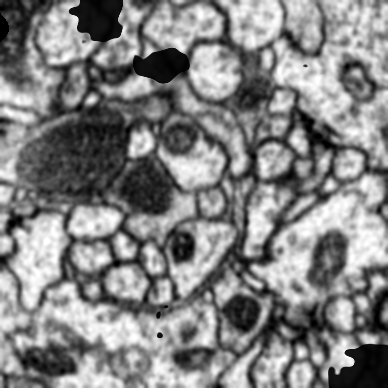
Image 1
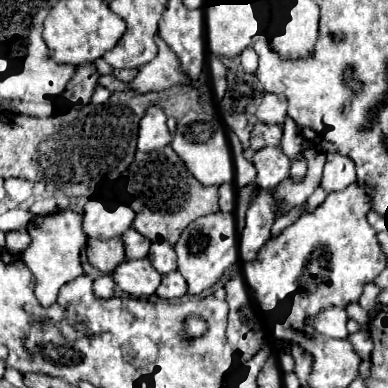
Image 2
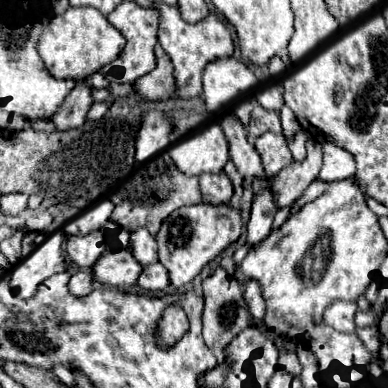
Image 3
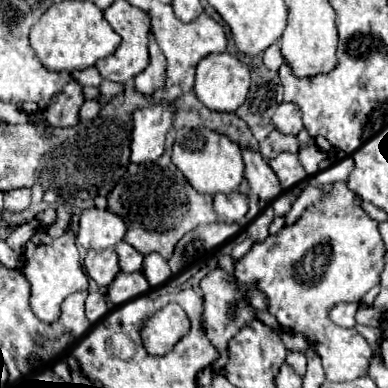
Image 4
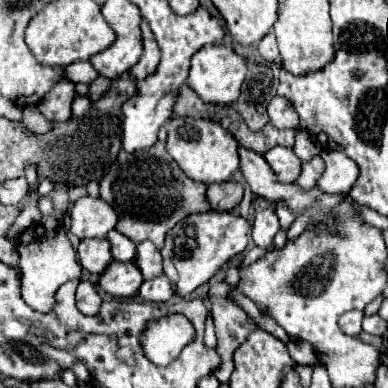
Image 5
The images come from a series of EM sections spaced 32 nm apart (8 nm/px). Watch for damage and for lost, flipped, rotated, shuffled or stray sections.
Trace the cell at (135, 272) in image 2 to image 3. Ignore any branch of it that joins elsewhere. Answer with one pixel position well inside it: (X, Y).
(117, 269)

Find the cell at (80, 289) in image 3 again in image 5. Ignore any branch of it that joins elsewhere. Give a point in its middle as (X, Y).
(88, 301)

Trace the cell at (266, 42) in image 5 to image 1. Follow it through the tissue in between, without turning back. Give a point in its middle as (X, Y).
(266, 58)

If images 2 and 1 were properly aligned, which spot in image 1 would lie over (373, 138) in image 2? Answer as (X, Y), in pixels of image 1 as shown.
(383, 133)

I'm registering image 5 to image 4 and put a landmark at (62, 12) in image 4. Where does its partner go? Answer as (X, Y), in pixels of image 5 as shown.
(60, 9)

